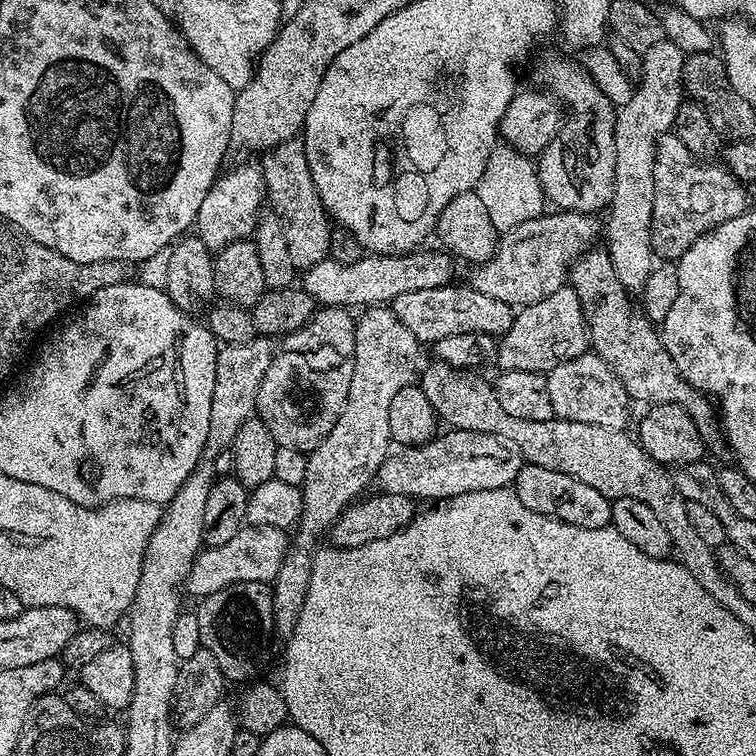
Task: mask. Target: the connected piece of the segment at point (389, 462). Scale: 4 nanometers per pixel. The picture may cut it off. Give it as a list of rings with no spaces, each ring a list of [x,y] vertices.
[[[474,430],[445,431],[419,446],[404,446],[393,451],[376,471],[381,489],[390,494],[410,496],[417,501],[448,502],[454,496],[478,490],[498,490],[515,485],[516,475],[522,467],[522,457],[510,444],[497,436]]]

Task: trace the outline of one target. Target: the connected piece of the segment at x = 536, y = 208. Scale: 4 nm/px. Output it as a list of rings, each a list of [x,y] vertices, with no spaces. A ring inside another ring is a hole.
[[[507,146],[492,149],[484,177],[474,190],[482,198],[482,206],[486,206],[486,212],[490,214],[490,220],[500,234],[507,234],[513,228],[522,226],[522,222],[530,222],[546,212],[546,197],[537,165],[518,150]]]

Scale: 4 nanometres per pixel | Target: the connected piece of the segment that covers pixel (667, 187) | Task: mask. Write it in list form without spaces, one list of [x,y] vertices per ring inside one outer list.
[[[667,134],[660,139],[653,170],[656,197],[653,200],[652,248],[661,261],[679,261],[680,256],[686,254],[686,250],[690,250],[694,242],[698,242],[698,238],[702,238],[722,222],[730,222],[730,218],[738,218],[743,212],[749,211],[749,189],[738,178],[734,178],[734,174],[730,174],[727,168],[711,168],[708,164],[711,163],[701,162],[692,156],[675,134]]]

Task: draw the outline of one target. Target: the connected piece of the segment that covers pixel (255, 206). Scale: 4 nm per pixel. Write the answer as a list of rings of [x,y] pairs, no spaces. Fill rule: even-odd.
[[[259,163],[240,164],[217,176],[212,189],[202,198],[202,210],[198,210],[194,225],[195,235],[206,246],[219,250],[230,246],[230,242],[247,240],[256,231],[256,217],[266,204],[264,169]]]

